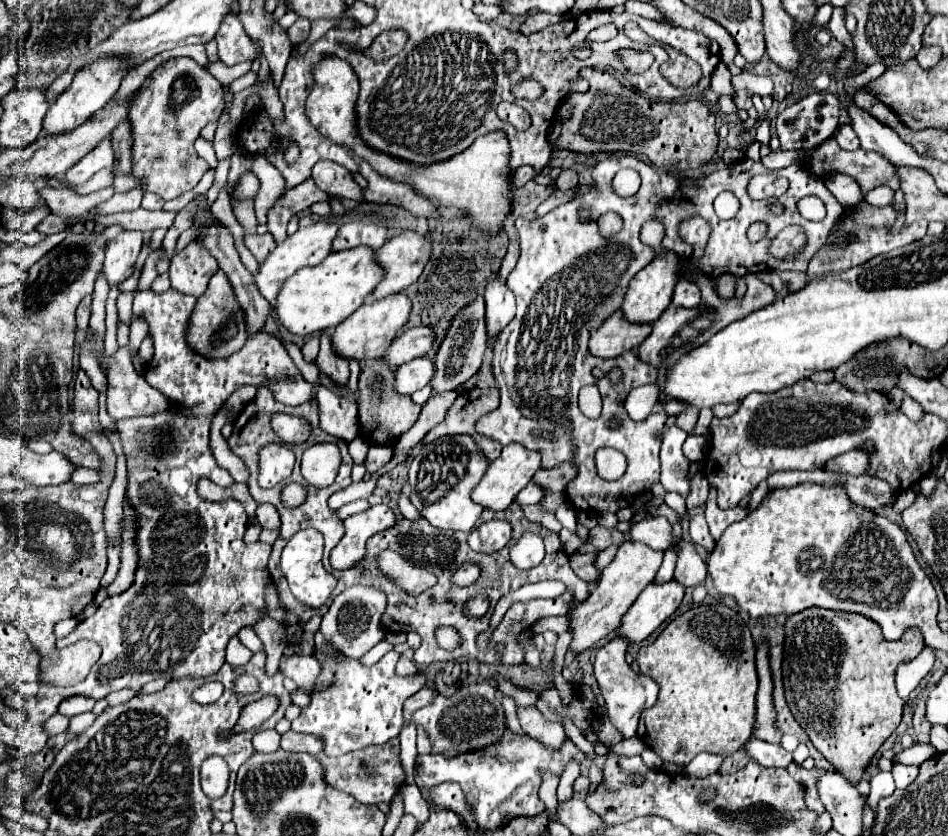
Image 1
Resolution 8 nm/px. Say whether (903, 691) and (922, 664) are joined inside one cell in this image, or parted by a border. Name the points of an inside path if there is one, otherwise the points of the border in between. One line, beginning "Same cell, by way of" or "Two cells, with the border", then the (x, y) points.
Same cell, by way of (908, 678)

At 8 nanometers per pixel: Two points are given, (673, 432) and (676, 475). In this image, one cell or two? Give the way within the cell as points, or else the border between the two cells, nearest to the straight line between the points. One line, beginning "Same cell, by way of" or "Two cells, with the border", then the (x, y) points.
Same cell, by way of (676, 454)

